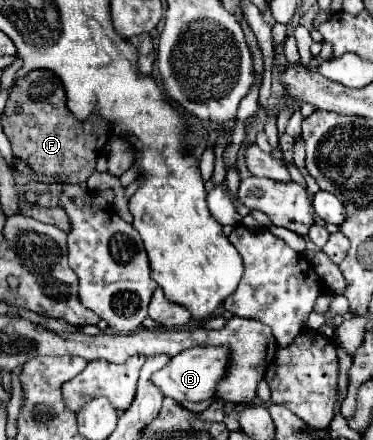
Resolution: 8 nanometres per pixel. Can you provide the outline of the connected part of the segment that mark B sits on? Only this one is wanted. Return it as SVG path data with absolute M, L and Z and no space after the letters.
M194 346L170 360L168 366L158 370L152 378L156 386L164 392L164 396L180 402L180 400L210 400L216 396L218 382L224 380L224 374L228 372L228 362L230 362L230 350L228 346Z

